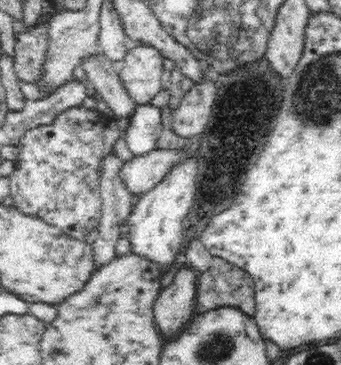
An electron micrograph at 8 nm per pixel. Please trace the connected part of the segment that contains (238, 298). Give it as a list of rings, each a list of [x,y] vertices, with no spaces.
[[[214,257],[209,267],[210,274],[213,278],[213,286],[210,286],[205,290],[205,286],[202,286],[202,273],[198,273],[197,280],[197,292],[195,300],[195,313],[203,313],[207,310],[213,310],[218,307],[231,307],[244,311],[244,313],[253,316],[256,307],[256,298],[253,290],[252,277],[241,268],[238,268],[234,264],[226,262],[223,258]]]

